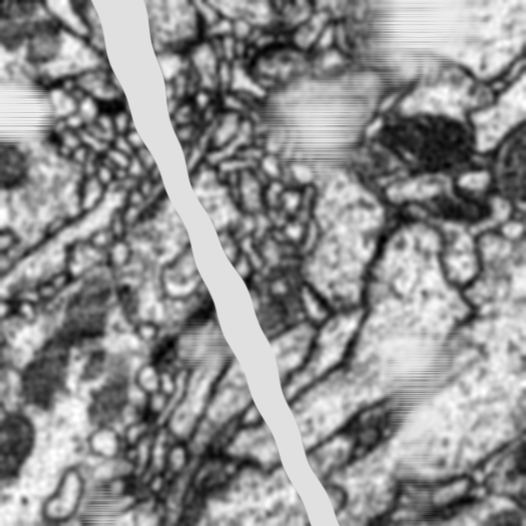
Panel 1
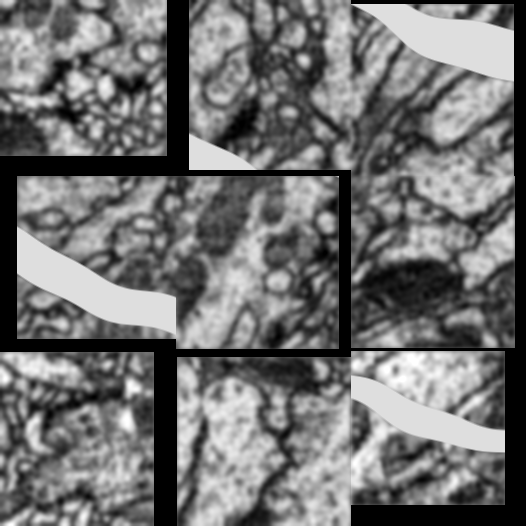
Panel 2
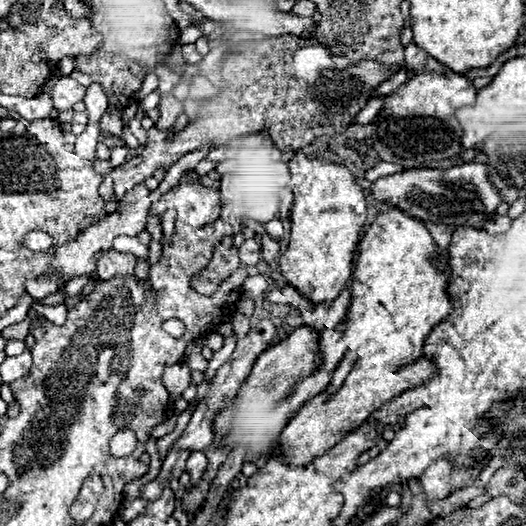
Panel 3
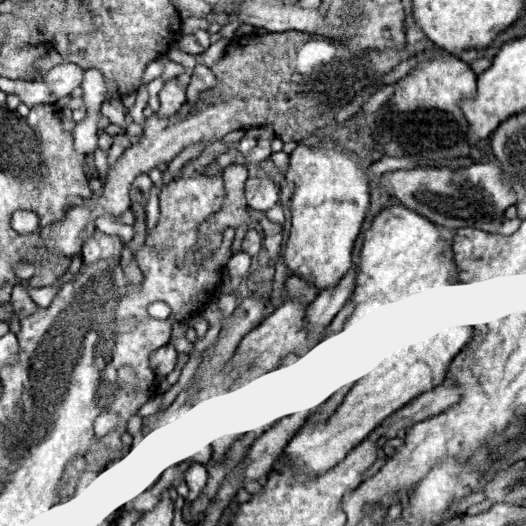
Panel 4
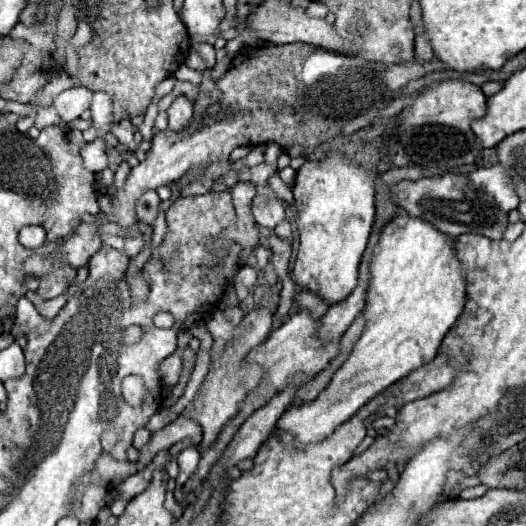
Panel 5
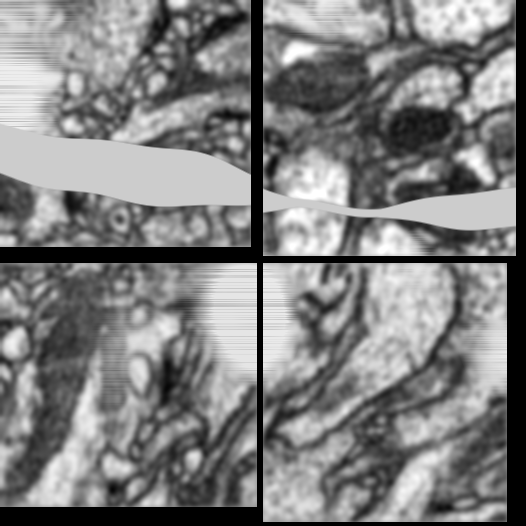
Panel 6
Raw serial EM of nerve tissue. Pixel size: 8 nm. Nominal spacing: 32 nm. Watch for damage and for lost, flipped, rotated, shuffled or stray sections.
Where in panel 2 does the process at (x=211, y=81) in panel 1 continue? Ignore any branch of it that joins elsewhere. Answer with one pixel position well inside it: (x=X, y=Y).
(x=1, y=429)

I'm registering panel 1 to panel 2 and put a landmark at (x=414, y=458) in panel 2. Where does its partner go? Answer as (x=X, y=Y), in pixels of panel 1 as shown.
(x=456, y=476)

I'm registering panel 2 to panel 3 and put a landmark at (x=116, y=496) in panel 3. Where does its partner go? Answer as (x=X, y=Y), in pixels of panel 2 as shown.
(x=271, y=331)

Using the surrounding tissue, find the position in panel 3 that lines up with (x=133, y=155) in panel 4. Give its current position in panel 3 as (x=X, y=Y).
(x=131, y=165)

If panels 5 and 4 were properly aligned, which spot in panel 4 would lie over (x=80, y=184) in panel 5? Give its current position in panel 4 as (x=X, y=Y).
(x=72, y=167)

